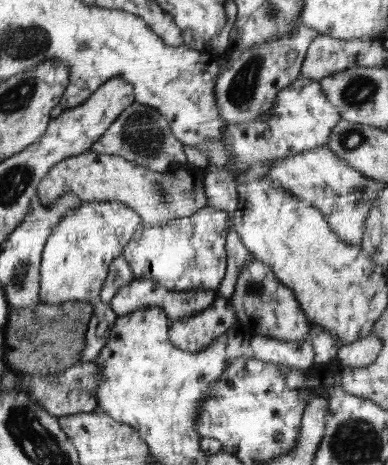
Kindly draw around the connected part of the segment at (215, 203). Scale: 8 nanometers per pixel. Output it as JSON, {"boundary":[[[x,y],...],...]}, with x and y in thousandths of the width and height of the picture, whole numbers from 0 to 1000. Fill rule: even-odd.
{"boundary":[[[541,359],[528,378],[528,415],[536,445],[598,460],[601,473],[601,458],[613,447],[611,389],[588,368]]]}

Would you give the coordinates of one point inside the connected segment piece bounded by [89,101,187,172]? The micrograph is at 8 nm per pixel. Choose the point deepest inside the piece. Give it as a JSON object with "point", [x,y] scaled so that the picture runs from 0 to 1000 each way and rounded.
{"point":[363,288]}

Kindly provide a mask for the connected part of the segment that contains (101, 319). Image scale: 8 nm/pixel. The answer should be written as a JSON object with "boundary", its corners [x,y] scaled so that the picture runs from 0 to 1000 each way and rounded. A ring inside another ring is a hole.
{"boundary":[[[247,645],[237,654],[240,675],[222,714],[222,742],[201,783],[245,774],[263,748],[273,746],[294,692],[307,684],[289,669],[284,654],[258,645]]]}

